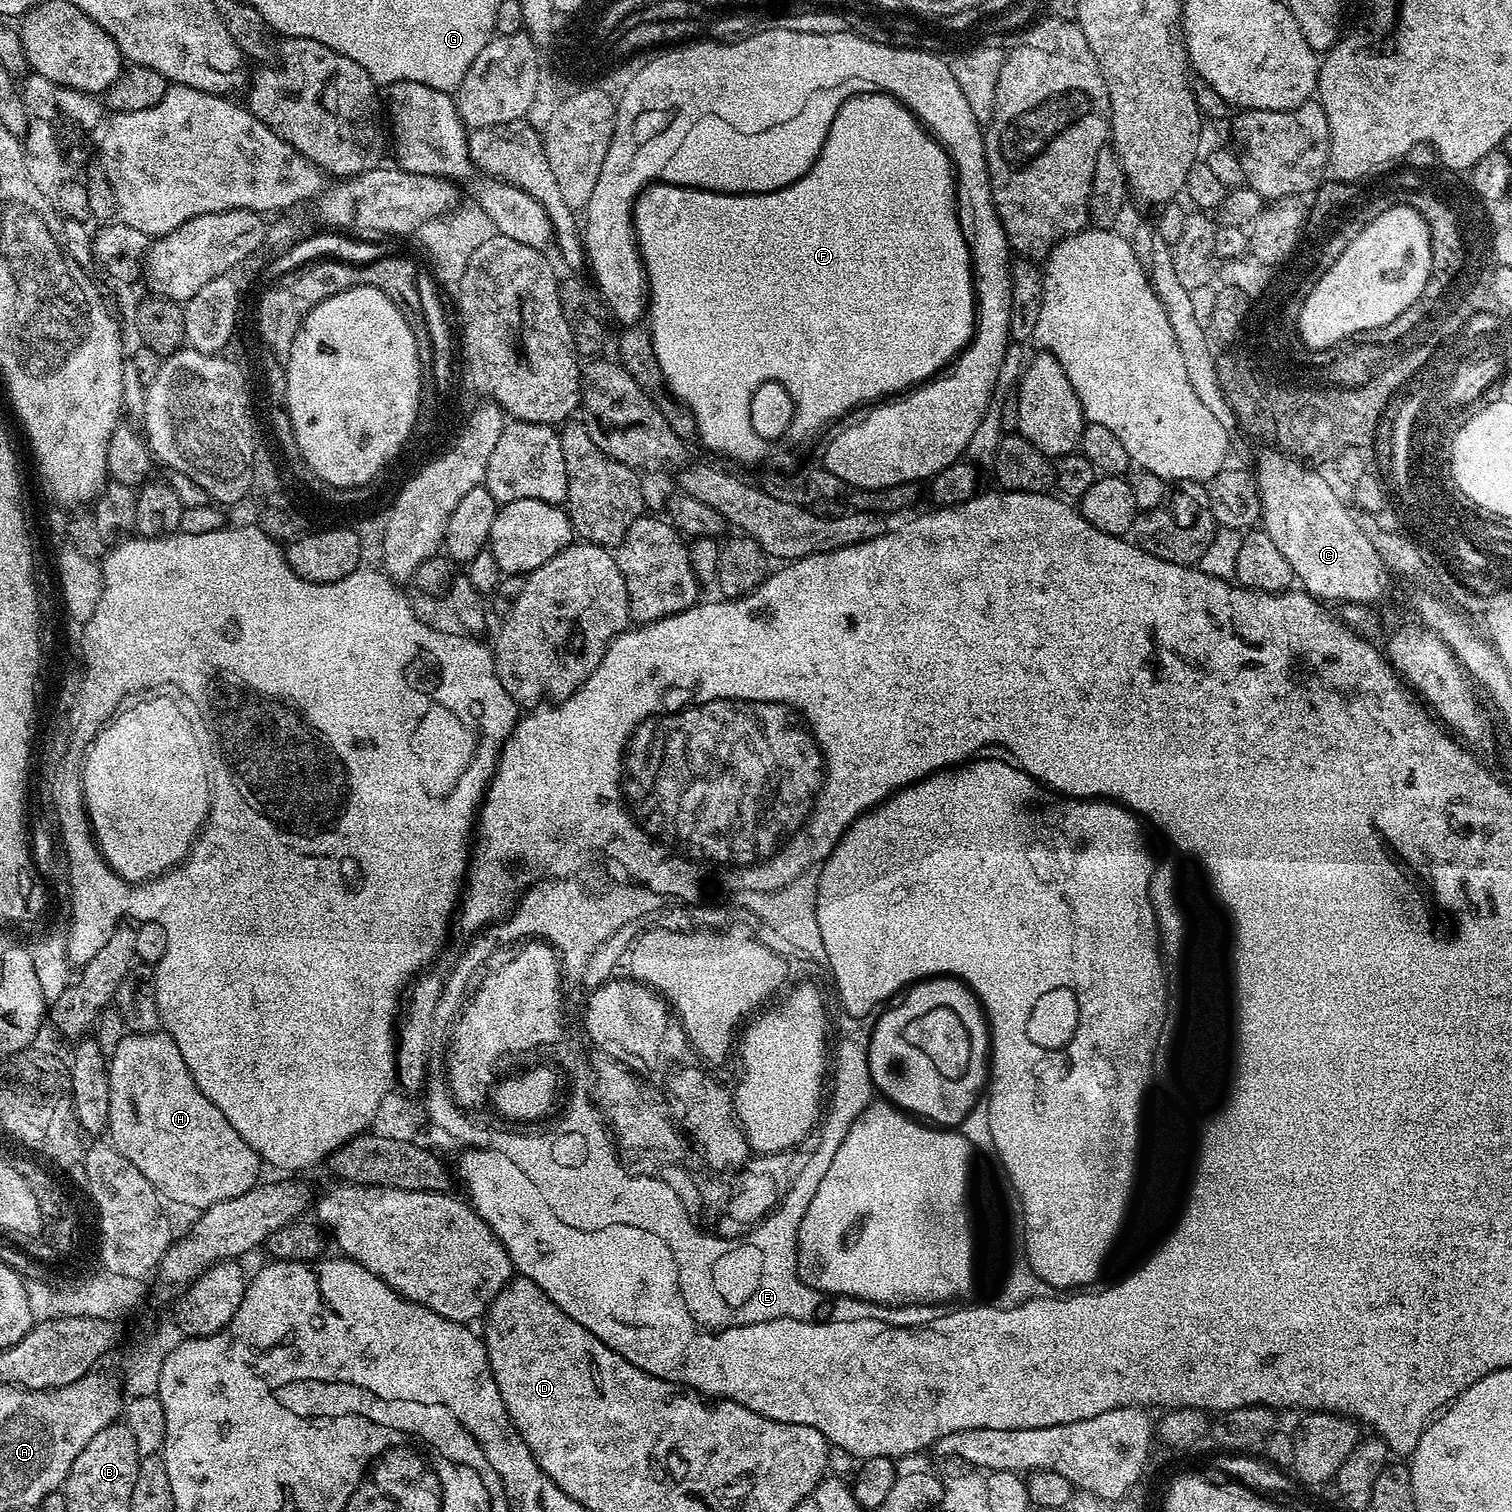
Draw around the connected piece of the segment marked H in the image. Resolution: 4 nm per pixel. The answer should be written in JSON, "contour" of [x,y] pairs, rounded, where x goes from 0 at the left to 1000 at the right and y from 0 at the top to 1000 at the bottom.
{"contour":[[[104,681],[82,685],[71,705],[72,739],[70,749],[74,751],[73,756],[79,761],[81,766],[89,769],[89,771],[94,774],[109,794],[114,794],[122,799],[134,800],[144,795],[149,795],[149,792],[157,792],[169,785],[173,780],[172,765],[161,755],[160,750],[149,742],[147,734],[131,721],[126,708],[123,708],[118,692],[115,692],[115,687],[112,687],[110,683]]]}

